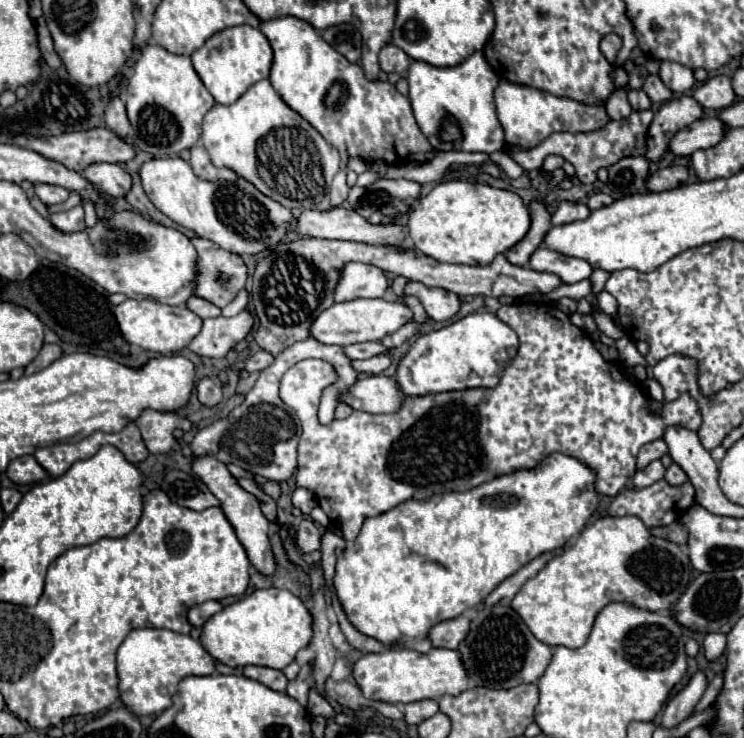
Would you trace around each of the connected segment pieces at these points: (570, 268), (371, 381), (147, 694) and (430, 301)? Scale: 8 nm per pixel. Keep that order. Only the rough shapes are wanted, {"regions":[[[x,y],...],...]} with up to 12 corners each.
{"regions":[[[537,248],[529,266],[563,284],[589,278],[587,260]],[[367,376],[337,398],[353,410],[391,414],[403,404],[393,378]],[[131,630],[117,650],[121,702],[137,716],[169,708],[185,676],[209,676],[199,640]],[[407,282],[405,296],[415,296],[429,318],[449,320],[461,306],[457,294]]]}

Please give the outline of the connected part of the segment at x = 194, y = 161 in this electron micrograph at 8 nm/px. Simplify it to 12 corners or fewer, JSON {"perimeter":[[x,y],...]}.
{"perimeter":[[203,146],[191,148],[189,164],[199,180],[237,180],[233,170],[213,166]]}

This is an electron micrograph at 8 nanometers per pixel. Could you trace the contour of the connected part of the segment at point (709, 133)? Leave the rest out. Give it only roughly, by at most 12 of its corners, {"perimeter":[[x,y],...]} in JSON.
{"perimeter":[[701,118],[669,140],[675,156],[721,142],[725,126],[719,118]]}

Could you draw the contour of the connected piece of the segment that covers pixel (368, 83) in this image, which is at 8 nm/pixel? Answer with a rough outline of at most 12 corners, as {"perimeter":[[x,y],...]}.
{"perimeter":[[295,16],[271,84],[341,162],[431,152],[411,102]]}

